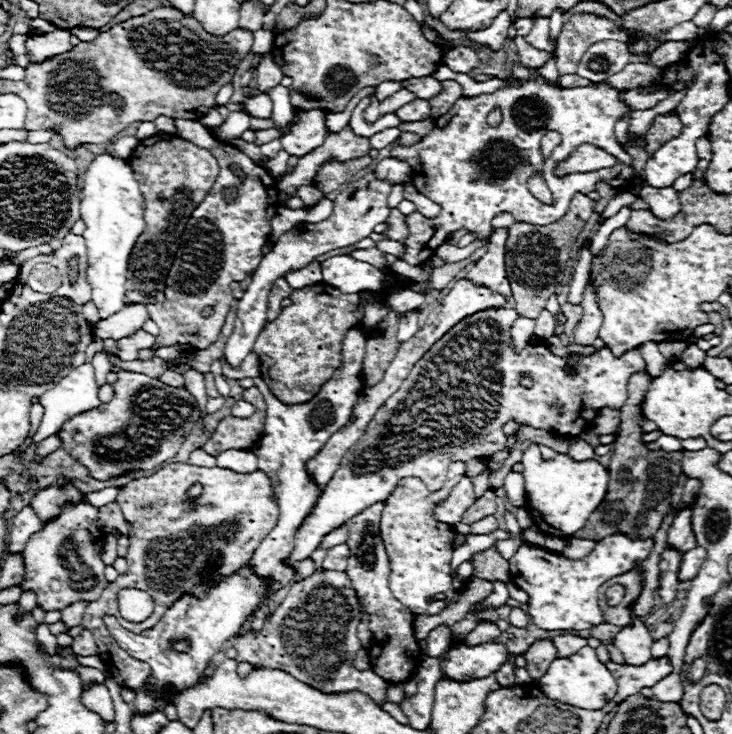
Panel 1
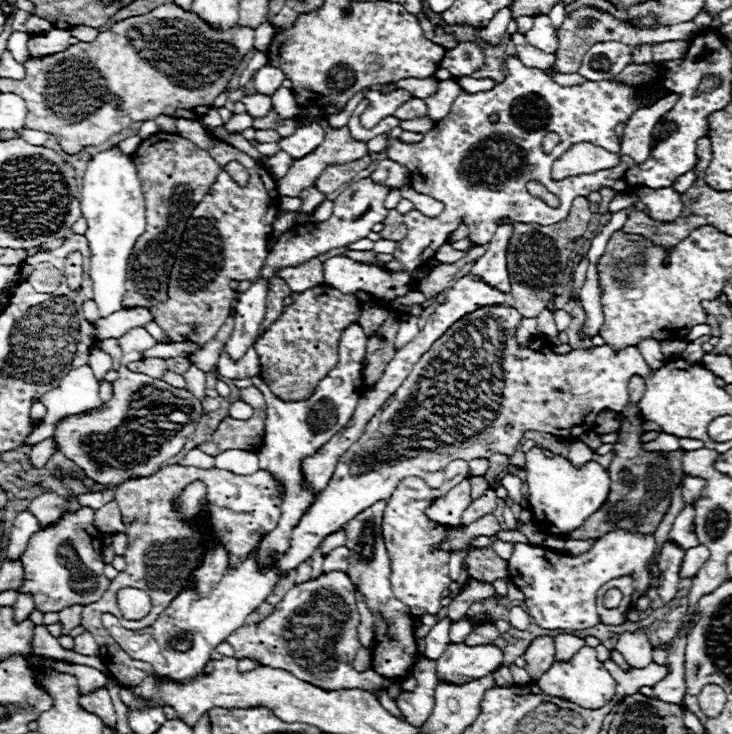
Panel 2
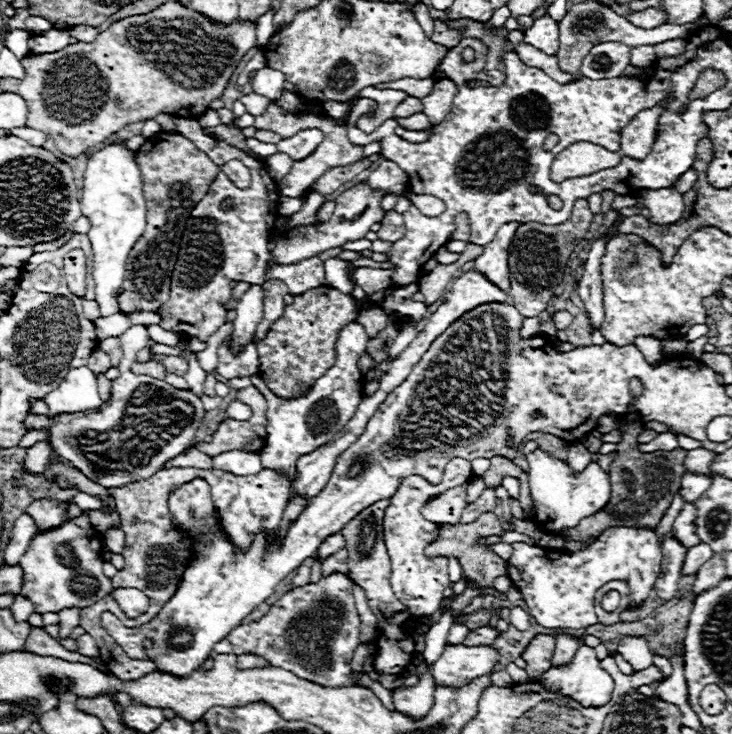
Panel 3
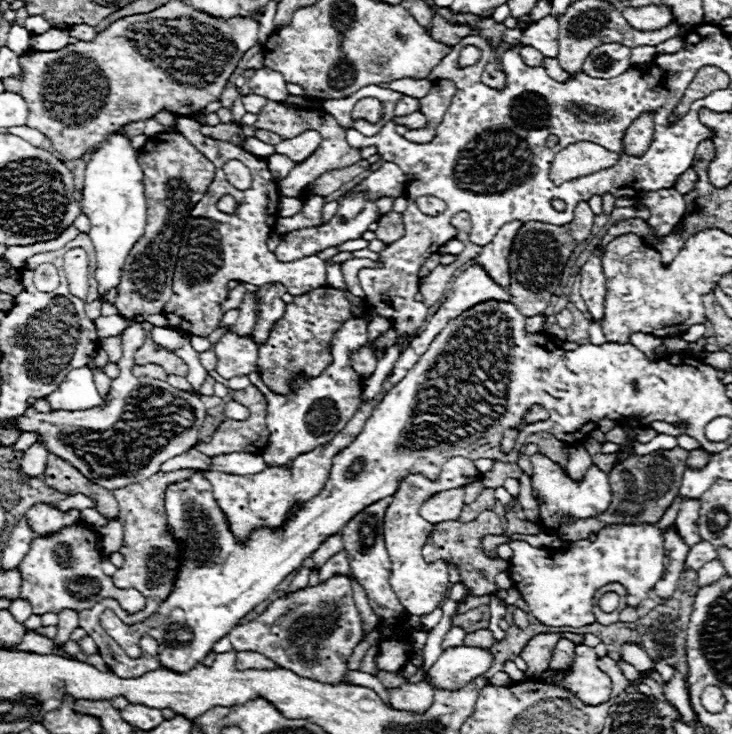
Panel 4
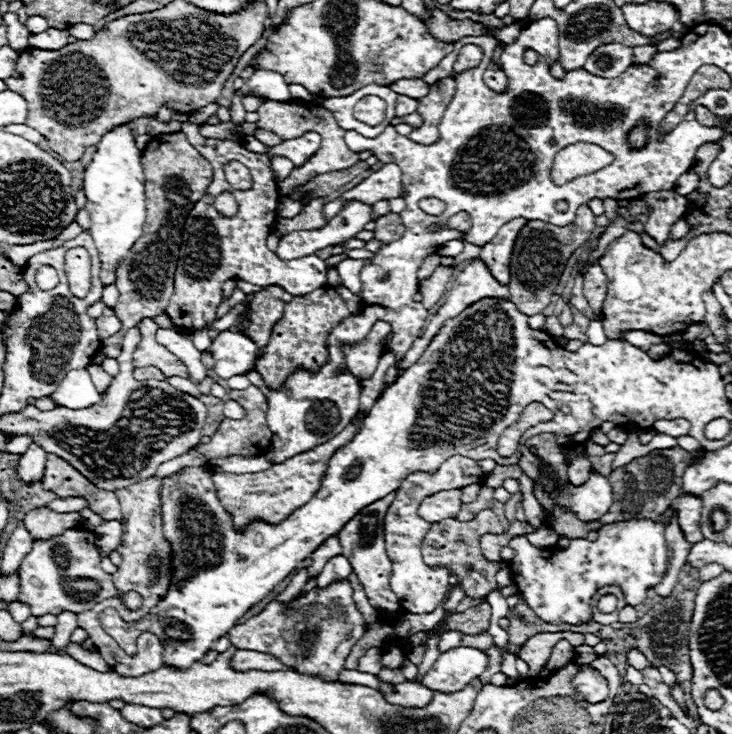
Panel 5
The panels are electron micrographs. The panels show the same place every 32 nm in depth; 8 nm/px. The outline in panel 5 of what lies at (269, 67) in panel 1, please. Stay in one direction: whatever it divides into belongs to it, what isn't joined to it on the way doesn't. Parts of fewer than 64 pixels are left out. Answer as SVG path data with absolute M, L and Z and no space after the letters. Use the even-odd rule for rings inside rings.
M254 70L252 78L246 82L252 92L268 98L268 100L290 100L288 84L278 72L272 70Z

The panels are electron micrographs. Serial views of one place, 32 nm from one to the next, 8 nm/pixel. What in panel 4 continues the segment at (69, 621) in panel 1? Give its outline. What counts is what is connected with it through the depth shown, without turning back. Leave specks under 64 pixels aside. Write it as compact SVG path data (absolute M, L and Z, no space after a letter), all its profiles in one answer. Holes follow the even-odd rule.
M78 610L58 612L58 618L60 618L60 622L58 622L58 634L56 634L54 642L56 642L58 646L62 646L62 644L70 638L72 630L78 628Z

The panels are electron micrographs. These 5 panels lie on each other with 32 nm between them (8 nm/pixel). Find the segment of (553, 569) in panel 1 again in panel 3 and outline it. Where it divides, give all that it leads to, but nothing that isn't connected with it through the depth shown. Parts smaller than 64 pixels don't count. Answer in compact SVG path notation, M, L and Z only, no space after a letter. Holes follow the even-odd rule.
M610 528L602 532L584 552L560 552L522 542L512 544L514 554L508 560L508 578L522 592L528 614L544 628L586 628L598 624L594 612L594 594L610 580L630 582L630 602L636 606L648 598L660 574L662 548L654 530Z

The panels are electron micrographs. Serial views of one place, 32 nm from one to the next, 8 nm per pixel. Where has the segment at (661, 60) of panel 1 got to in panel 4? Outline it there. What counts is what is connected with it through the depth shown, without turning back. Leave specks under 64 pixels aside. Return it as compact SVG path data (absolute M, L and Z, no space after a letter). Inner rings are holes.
M680 37L672 38L655 46L656 54L672 54L681 50L683 47L684 42Z

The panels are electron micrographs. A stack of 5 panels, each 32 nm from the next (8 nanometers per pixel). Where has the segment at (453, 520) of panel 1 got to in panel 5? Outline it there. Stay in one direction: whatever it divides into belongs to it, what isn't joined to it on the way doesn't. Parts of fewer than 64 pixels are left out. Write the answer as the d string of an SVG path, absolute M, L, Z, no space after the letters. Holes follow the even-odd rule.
M458 488L456 492L436 492L436 496L428 496L422 500L418 512L430 524L446 518L456 518L462 508L460 496L462 496L462 490Z

